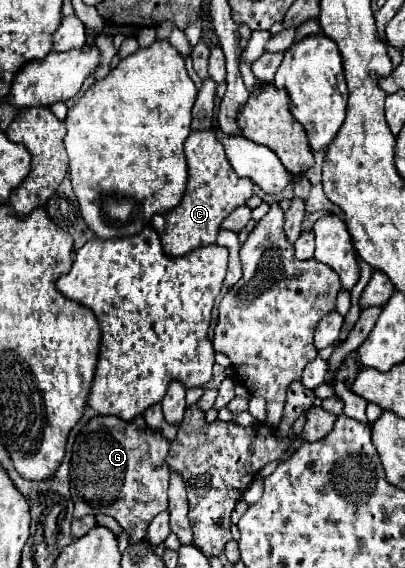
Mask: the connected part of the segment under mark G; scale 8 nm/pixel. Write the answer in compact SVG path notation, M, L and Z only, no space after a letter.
M97 415L93 417L75 443L71 457L71 497L75 503L75 519L89 513L111 515L129 535L129 545L139 543L151 519L167 509L169 467L165 453L169 441L149 429L139 415L133 421Z

